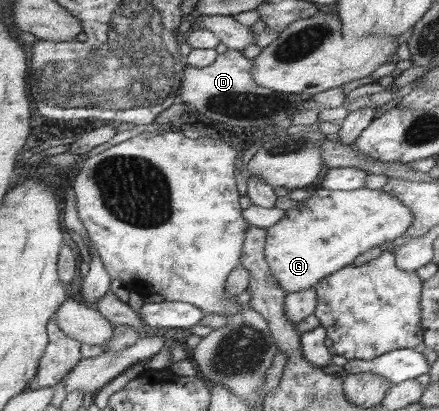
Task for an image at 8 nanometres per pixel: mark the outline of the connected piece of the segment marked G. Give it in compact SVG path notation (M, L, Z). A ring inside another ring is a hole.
M315 188L312 193L313 196L308 200L302 200L302 206L286 210L284 218L267 229L266 259L276 280L279 280L280 287L288 293L312 289L324 278L331 277L338 270L351 266L357 256L370 248L390 242L400 242L406 238L407 230L412 221L415 221L411 208L384 190Z

